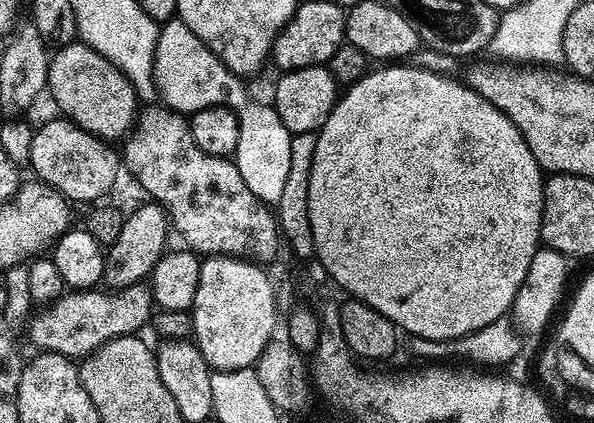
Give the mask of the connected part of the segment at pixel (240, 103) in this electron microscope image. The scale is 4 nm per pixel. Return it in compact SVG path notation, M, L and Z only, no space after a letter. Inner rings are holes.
M179 17L161 24L155 42L154 81L159 100L172 111L191 115L202 109L229 107L239 118L238 145L234 162L242 181L262 202L277 205L290 170L292 135L282 124L275 106L262 106L249 99L247 84L234 74L214 52L195 37Z

